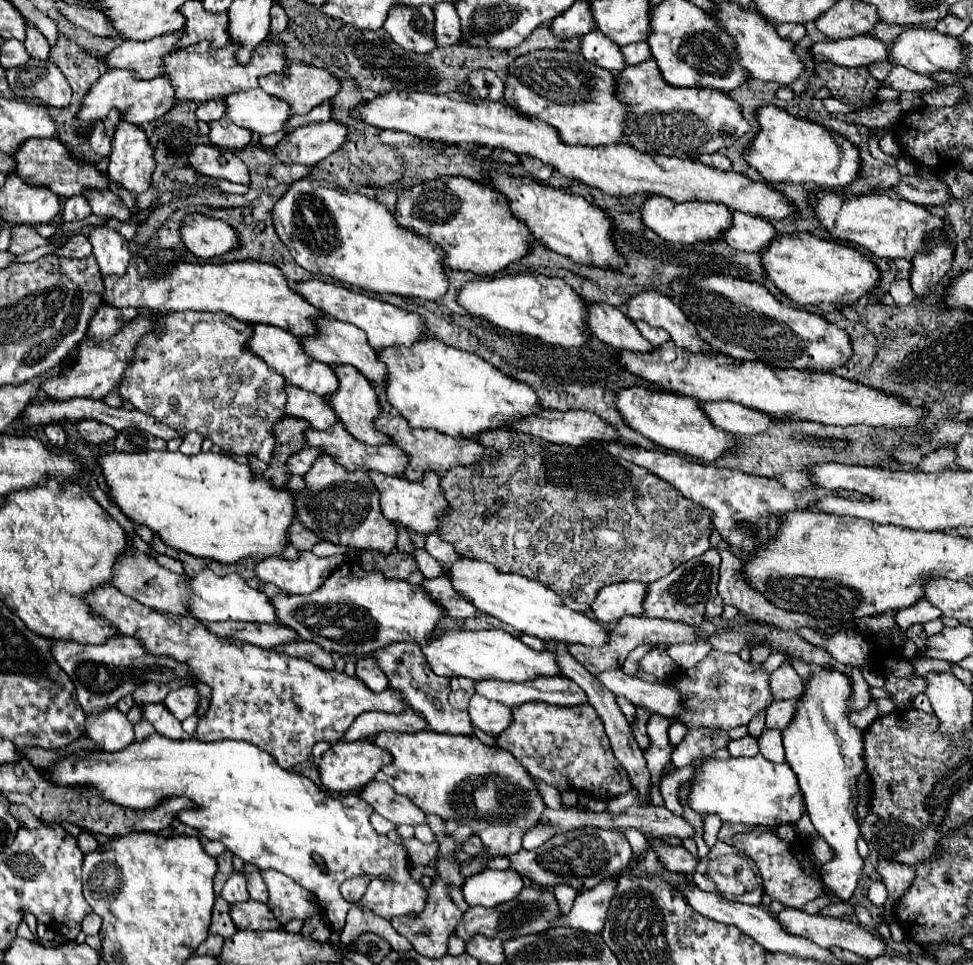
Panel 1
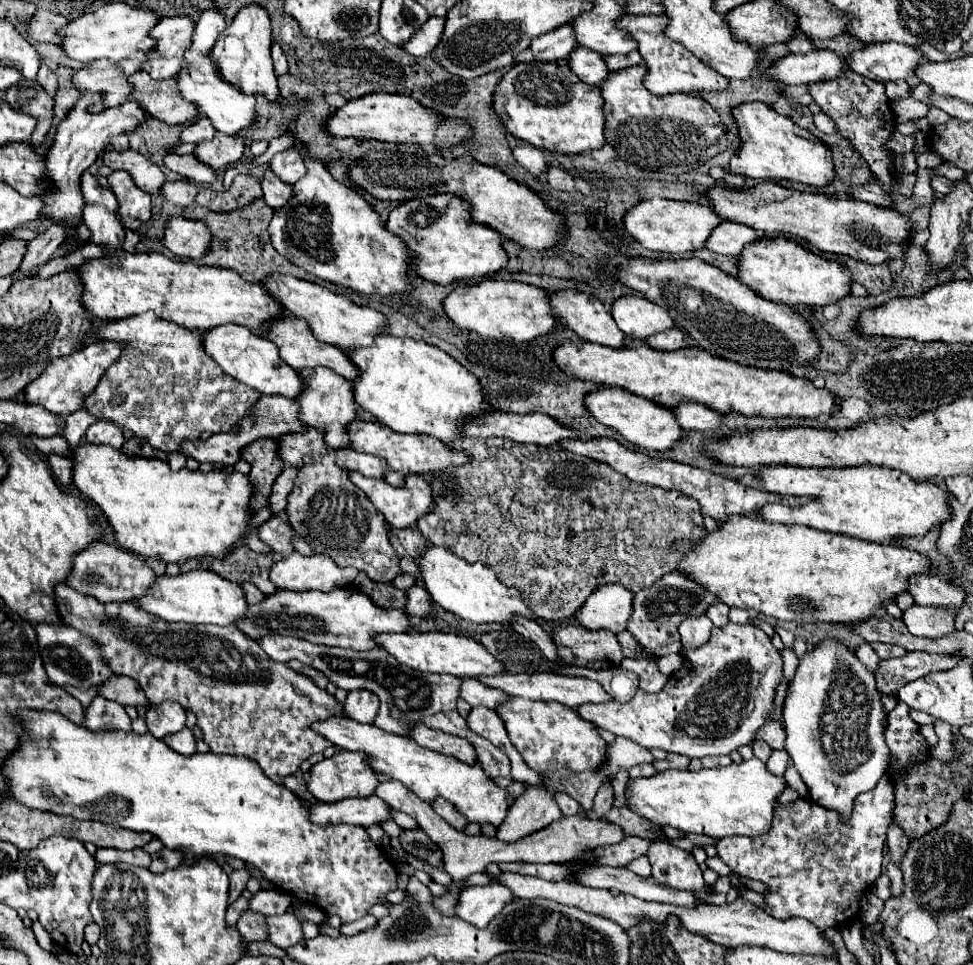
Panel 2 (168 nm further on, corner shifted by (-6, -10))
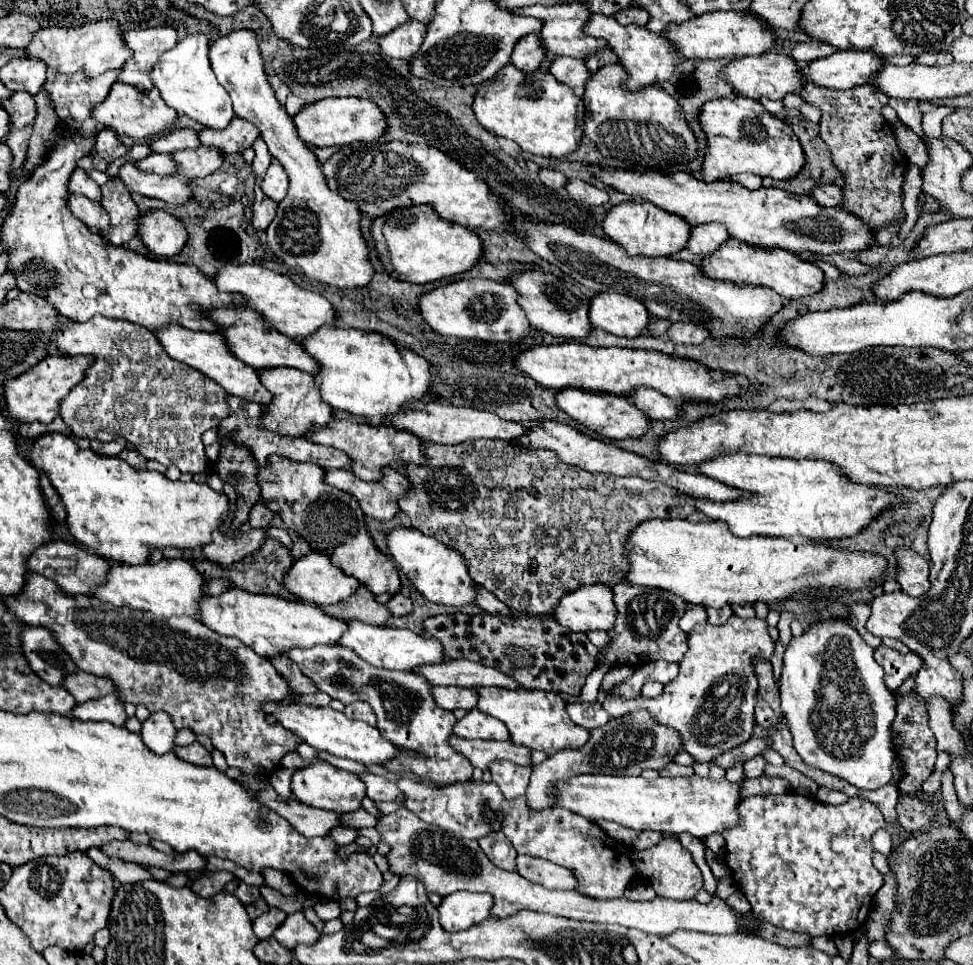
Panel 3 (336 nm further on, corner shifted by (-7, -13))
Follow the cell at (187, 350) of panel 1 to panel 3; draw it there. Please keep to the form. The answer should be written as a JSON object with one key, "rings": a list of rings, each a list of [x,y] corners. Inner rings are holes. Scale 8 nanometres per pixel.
{"rings":[[[96,316],[84,324],[62,322],[56,330],[54,344],[62,354],[92,354],[96,358],[96,362],[88,368],[84,382],[72,388],[72,394],[64,398],[64,404],[60,404],[60,418],[72,428],[72,434],[76,438],[96,438],[100,442],[110,442],[116,434],[132,442],[142,456],[158,460],[164,466],[174,464],[180,472],[190,474],[208,470],[210,460],[204,452],[202,434],[210,428],[218,428],[220,422],[230,416],[230,408],[226,402],[228,394],[224,392],[224,388],[220,388],[220,384],[200,374],[192,366],[184,366],[184,362],[170,358],[152,330],[146,330],[144,326],[128,320]]]}

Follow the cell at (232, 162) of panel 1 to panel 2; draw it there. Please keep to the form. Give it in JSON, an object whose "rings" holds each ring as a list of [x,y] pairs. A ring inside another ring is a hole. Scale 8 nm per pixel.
{"rings":[[[169,153],[169,155],[165,155],[163,161],[165,161],[165,165],[171,171],[175,171],[175,173],[179,173],[179,175],[191,179],[191,181],[211,183],[215,179],[215,169],[203,165],[193,155],[175,155],[175,153]]]}

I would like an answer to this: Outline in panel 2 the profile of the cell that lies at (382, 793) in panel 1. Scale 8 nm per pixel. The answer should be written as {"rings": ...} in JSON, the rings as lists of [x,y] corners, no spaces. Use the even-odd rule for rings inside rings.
{"rings":[[[369,795],[363,799],[343,799],[339,803],[311,803],[309,819],[315,825],[327,823],[351,823],[351,825],[375,825],[387,821],[389,805],[383,803],[377,795]]]}

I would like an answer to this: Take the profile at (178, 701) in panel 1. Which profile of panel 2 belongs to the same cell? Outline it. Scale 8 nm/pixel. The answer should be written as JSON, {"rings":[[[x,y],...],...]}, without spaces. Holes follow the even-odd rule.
{"rings":[[[163,701],[149,707],[145,721],[149,733],[155,735],[155,739],[163,739],[165,735],[177,733],[185,727],[185,709],[175,701]]]}

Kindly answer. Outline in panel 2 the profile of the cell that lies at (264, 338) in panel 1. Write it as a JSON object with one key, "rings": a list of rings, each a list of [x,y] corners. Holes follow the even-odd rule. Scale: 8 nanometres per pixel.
{"rings":[[[219,325],[215,329],[209,329],[203,333],[203,349],[211,359],[223,369],[225,375],[233,377],[239,383],[245,383],[247,387],[259,391],[261,395],[283,395],[283,397],[295,397],[301,391],[301,379],[295,369],[287,367],[281,357],[275,343],[269,339],[257,337],[247,327],[241,325]]]}

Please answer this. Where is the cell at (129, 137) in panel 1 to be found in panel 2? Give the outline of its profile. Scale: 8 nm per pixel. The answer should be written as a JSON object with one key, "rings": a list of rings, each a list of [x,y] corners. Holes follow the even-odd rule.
{"rings":[[[113,171],[107,177],[107,183],[119,201],[117,213],[123,227],[139,231],[139,227],[151,217],[151,195],[141,191],[125,171]]]}

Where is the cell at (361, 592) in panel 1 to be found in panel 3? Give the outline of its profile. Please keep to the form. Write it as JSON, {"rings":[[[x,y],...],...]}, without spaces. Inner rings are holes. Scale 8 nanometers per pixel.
{"rings":[[[232,588],[220,596],[204,598],[204,614],[200,618],[208,628],[218,634],[234,636],[246,646],[250,646],[256,654],[264,658],[272,658],[288,648],[310,648],[318,644],[338,646],[342,634],[348,630],[348,620],[326,614],[320,606],[304,602],[304,600],[286,600],[282,596],[266,596],[266,594],[250,594],[240,588]]]}

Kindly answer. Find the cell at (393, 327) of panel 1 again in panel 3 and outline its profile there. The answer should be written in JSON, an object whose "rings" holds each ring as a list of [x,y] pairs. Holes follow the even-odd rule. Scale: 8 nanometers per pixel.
{"rings":[[[250,264],[226,266],[214,280],[222,292],[240,292],[246,300],[246,308],[260,312],[274,328],[278,328],[282,334],[294,340],[304,340],[322,326],[338,324],[338,312],[322,294],[304,290],[298,284],[294,284],[288,276],[282,276],[274,270]]]}

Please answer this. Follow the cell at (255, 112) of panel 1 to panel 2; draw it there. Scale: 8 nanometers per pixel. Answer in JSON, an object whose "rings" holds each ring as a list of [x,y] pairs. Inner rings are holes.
{"rings":[[[203,11],[201,13],[199,21],[195,23],[191,47],[185,51],[185,67],[175,75],[175,81],[177,81],[177,91],[187,101],[191,101],[201,115],[211,119],[211,125],[217,131],[221,131],[225,135],[237,135],[239,131],[243,131],[245,127],[249,127],[253,123],[255,95],[245,95],[237,87],[233,87],[231,83],[225,83],[225,79],[217,73],[217,67],[209,57],[215,39],[219,37],[219,33],[225,27],[227,27],[227,21],[221,13],[217,13],[217,11]]]}

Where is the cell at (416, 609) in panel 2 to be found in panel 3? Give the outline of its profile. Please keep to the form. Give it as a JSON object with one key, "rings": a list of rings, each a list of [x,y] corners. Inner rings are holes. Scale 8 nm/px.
{"rings":[[[396,594],[390,602],[388,608],[392,610],[394,616],[408,616],[412,612],[412,600],[410,598],[402,598],[400,594]]]}

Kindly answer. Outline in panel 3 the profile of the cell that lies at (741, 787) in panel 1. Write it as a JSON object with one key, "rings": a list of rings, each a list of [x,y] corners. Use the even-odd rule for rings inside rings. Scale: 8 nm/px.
{"rings":[[[574,776],[568,782],[558,782],[558,806],[564,806],[566,810],[572,810],[588,820],[612,820],[622,826],[634,828],[634,830],[656,830],[656,832],[668,832],[668,834],[682,834],[688,832],[694,838],[708,838],[712,834],[722,834],[728,828],[734,828],[738,824],[738,804],[742,800],[740,790],[742,782],[746,778],[740,778],[738,782],[730,782],[726,778],[712,780],[712,778],[662,778],[646,780],[642,776]]]}

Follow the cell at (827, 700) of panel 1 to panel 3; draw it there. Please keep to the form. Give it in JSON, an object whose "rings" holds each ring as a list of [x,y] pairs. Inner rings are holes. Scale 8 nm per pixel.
{"rings":[[[828,620],[808,626],[800,638],[792,638],[782,666],[780,706],[788,730],[792,732],[794,750],[808,766],[816,766],[832,776],[846,780],[856,788],[876,790],[890,782],[890,764],[894,760],[892,718],[896,716],[896,698],[886,690],[882,668],[872,658],[874,650],[860,638],[856,628],[846,620]]]}

